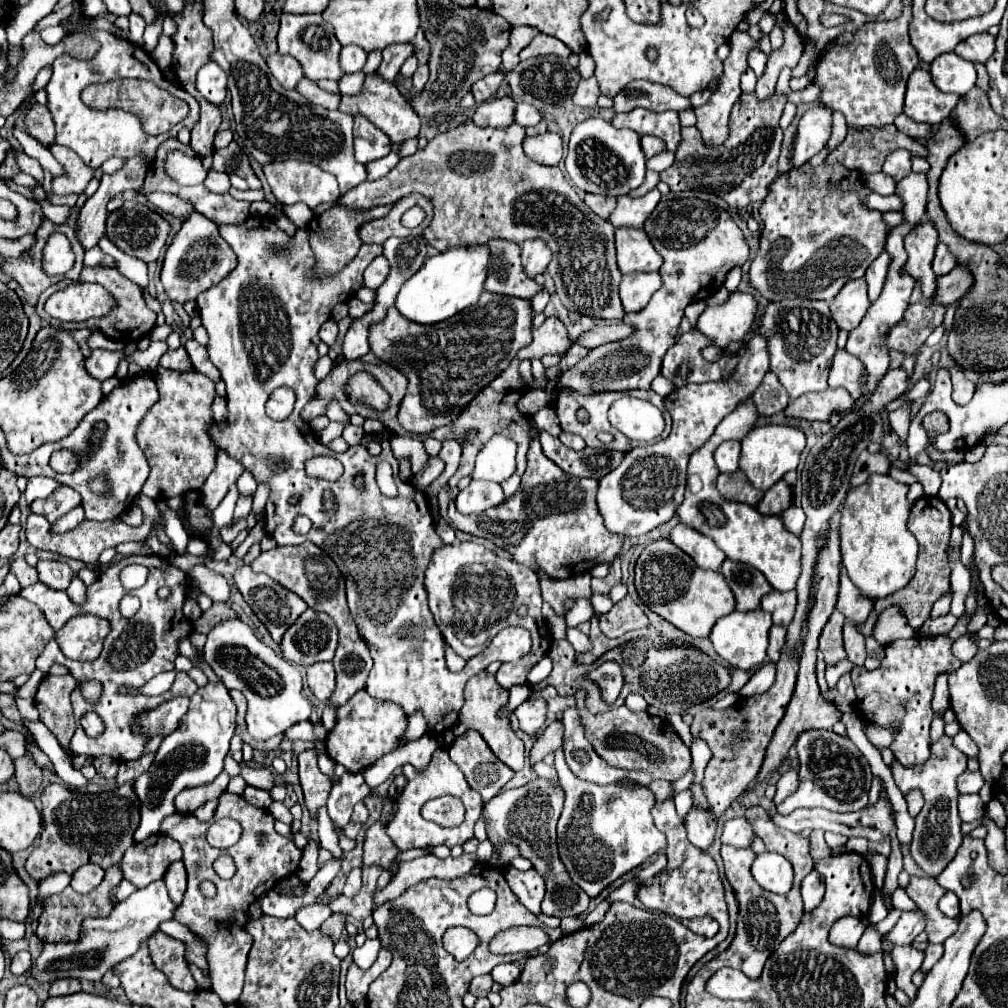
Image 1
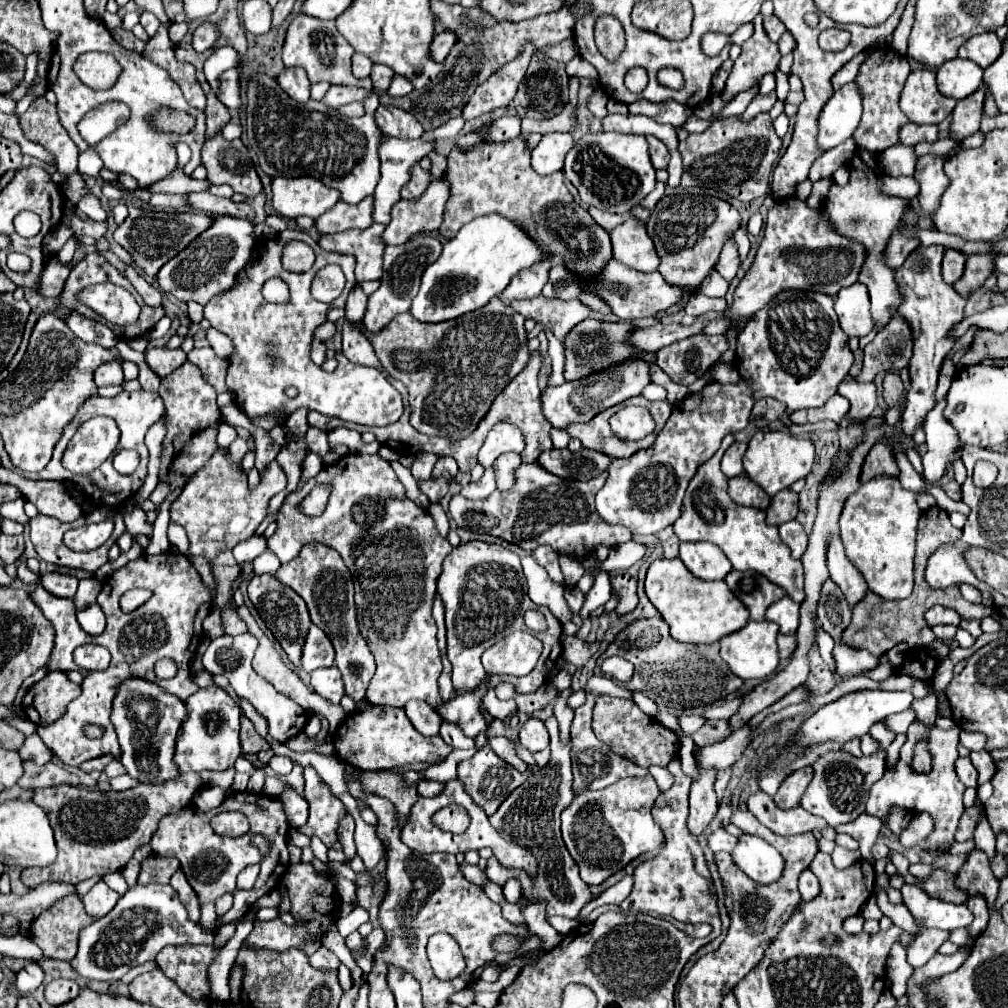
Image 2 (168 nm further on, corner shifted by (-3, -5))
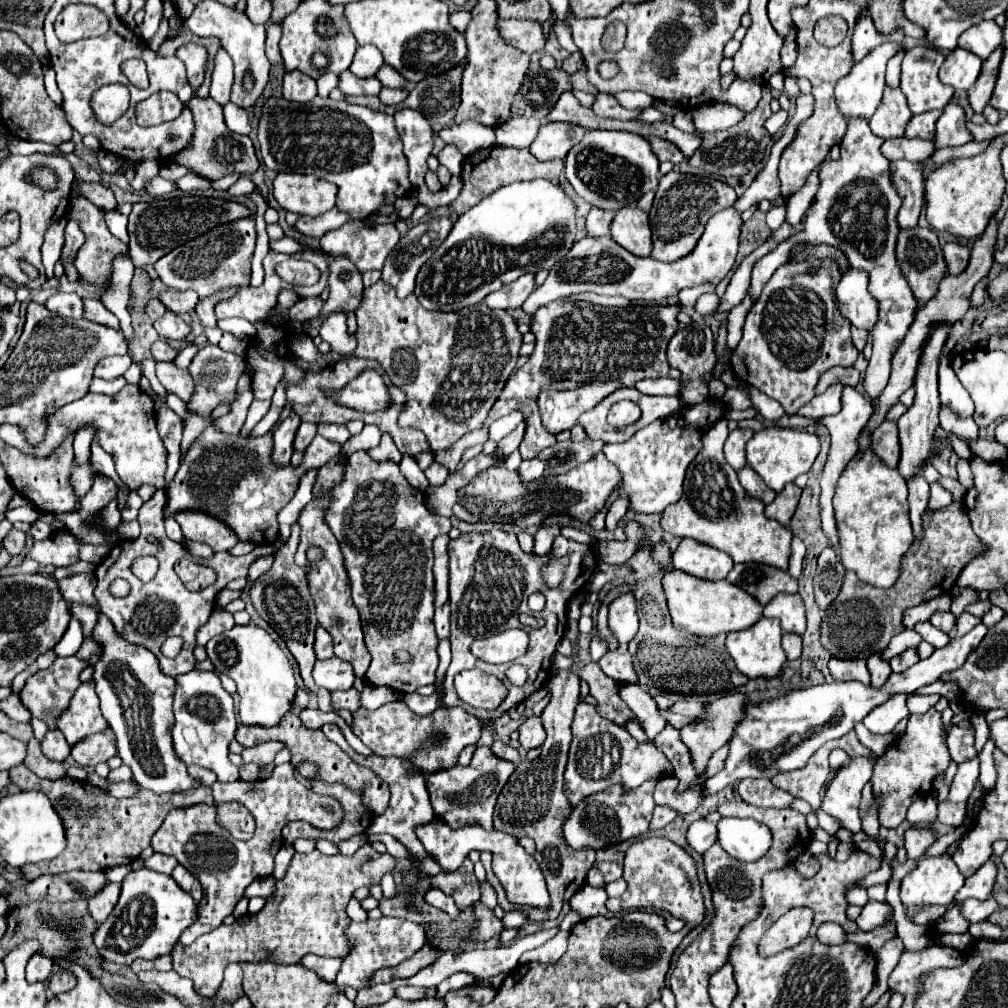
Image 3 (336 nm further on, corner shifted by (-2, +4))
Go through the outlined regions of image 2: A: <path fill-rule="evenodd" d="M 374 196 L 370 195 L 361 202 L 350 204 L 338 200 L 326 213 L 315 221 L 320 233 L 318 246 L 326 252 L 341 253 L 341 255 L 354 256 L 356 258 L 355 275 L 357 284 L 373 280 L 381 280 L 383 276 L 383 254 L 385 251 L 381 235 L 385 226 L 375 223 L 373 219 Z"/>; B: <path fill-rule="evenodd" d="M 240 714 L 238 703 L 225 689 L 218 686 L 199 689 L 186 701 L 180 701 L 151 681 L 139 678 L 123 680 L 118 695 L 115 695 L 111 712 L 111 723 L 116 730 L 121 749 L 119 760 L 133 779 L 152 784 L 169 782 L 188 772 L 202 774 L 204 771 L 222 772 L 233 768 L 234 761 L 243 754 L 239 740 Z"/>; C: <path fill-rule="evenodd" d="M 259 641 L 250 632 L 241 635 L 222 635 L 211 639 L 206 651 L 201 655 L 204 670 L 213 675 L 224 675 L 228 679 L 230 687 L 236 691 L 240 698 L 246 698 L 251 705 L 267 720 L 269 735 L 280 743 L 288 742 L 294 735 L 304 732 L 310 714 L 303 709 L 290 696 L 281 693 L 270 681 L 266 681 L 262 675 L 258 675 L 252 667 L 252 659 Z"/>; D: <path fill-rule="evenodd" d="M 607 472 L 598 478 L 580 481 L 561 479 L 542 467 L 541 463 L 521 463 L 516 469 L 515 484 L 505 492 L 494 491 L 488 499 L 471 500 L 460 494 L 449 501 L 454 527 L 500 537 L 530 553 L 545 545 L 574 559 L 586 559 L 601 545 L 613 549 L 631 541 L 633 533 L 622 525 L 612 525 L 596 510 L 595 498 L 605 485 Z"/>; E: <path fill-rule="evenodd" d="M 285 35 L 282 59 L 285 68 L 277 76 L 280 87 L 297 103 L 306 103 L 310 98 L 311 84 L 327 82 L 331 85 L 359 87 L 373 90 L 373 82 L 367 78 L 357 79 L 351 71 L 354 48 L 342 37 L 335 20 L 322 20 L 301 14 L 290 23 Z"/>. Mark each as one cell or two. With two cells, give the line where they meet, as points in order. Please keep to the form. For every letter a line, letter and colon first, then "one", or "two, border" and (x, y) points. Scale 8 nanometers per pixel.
A: two, border (374, 223), (365, 228), (352, 227), (338, 232), (320, 234)
B: two, border (185, 701), (186, 714), (177, 730), (172, 755), (172, 761), (179, 775)
C: one
D: one
E: two, border (285, 67), (300, 66), (311, 83)

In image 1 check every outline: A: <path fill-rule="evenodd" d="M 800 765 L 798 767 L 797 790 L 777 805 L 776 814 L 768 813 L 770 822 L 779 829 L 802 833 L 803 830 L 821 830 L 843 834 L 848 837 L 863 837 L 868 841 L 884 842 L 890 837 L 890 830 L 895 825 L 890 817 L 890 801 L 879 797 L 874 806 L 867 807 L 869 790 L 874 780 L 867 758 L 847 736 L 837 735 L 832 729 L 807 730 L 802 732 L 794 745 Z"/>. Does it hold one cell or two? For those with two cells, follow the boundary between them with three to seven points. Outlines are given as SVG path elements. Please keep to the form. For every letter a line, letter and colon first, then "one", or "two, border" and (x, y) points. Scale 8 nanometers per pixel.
A: two, border (866, 807), (850, 812), (830, 811), (817, 806), (799, 807), (785, 814), (777, 813)

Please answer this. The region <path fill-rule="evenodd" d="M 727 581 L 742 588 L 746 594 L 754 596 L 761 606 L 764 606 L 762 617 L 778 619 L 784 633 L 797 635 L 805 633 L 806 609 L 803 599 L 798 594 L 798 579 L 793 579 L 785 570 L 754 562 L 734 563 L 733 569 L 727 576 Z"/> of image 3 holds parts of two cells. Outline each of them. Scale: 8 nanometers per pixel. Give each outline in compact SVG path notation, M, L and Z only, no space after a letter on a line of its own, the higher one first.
M744 562L734 563L729 571L727 581L746 594L751 594L761 604L769 605L769 601L777 594L798 593L798 579L793 579L785 570L767 564Z
M777 594L763 609L764 618L780 621L784 633L803 635L806 630L806 609L800 594Z

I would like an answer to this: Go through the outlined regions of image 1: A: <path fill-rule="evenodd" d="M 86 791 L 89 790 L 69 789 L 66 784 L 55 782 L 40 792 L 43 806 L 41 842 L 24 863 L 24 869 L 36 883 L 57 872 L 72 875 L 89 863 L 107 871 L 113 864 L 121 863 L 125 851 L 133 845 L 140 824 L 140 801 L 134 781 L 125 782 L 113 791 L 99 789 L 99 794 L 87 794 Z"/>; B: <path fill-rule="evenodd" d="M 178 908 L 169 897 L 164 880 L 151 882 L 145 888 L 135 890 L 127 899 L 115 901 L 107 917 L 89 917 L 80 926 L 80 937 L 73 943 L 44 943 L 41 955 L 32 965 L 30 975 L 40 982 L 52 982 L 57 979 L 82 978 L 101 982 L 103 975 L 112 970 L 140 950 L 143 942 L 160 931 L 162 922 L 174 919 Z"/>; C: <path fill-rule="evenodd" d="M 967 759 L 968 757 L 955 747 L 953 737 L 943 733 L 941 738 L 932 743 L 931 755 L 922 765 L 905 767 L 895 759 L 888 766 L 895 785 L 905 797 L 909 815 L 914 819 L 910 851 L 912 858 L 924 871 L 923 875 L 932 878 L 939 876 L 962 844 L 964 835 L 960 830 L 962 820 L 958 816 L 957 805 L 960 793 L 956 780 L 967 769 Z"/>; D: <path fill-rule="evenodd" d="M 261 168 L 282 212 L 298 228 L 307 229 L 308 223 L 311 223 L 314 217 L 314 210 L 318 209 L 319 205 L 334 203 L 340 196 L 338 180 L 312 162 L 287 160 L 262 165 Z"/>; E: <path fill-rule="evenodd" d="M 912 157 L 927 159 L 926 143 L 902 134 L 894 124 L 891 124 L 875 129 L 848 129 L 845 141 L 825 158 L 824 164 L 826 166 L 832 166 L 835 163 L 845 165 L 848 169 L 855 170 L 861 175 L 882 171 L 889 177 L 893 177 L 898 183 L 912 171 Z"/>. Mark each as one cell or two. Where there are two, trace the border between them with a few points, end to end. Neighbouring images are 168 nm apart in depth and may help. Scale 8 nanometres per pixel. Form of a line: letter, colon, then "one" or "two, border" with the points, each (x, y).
A: one
B: one
C: two, border (906, 797), (914, 788), (922, 796), (923, 802), (920, 811), (913, 818)
D: two, border (281, 206), (302, 202), (313, 211)
E: two, border (912, 156), (904, 148), (895, 149), (884, 160), (881, 166), (882, 170)

